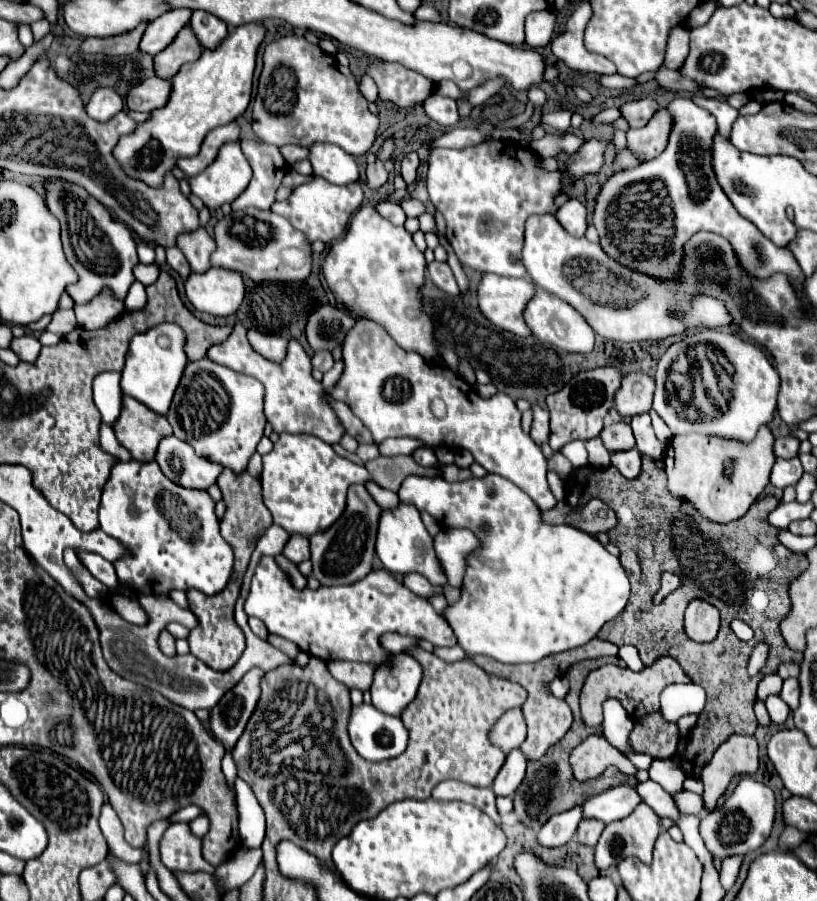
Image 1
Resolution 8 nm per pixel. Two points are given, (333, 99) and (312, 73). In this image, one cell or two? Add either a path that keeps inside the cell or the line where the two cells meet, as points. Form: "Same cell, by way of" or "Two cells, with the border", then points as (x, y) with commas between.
Same cell, by way of (321, 85)

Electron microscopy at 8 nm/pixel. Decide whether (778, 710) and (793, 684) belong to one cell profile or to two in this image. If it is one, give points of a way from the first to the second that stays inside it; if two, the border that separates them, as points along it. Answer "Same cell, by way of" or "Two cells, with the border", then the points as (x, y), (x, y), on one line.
Two cells, with the border (780, 694), (780, 698), (783, 699), (784, 702), (787, 702), (787, 705), (792, 709), (792, 711)

